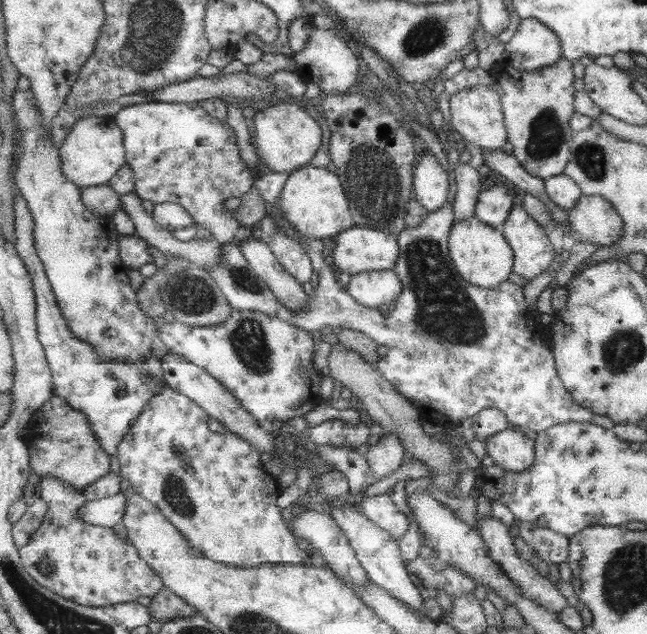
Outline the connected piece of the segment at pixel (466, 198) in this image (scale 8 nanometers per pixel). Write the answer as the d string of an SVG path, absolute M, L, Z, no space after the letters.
M459 164L454 170L456 180L456 195L454 196L453 213L456 220L472 218L483 183L482 176L469 164Z

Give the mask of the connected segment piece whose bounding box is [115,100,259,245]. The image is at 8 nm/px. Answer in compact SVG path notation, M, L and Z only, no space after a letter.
M138 103L121 110L115 121L125 131L129 166L135 173L136 193L156 203L178 203L190 211L202 228L212 229L223 245L236 240L244 226L230 210L232 197L243 198L256 184L259 173L246 167L236 131L196 103Z

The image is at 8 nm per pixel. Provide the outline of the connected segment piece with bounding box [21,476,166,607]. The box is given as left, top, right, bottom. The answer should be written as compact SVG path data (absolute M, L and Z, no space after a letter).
M48 476L46 480L41 480L41 488L42 498L47 501L49 507L48 515L30 544L21 547L25 567L40 584L78 604L95 607L117 605L120 602L136 602L142 596L153 599L166 589L162 575L142 557L141 550L134 543L129 539L120 538L113 527L98 526L82 517L81 511L91 502L85 493L62 482L56 476Z

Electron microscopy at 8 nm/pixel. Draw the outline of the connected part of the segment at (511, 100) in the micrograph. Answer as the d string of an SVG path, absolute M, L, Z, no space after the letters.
M560 57L552 66L536 70L522 71L520 68L512 68L510 64L500 59L488 73L492 74L495 82L497 94L499 95L501 106L505 115L505 127L508 131L508 140L512 144L512 155L517 162L526 170L541 179L553 177L564 173L570 158L570 144L575 130L570 127L570 118L576 112L574 109L574 73L572 66L578 59L567 59Z

